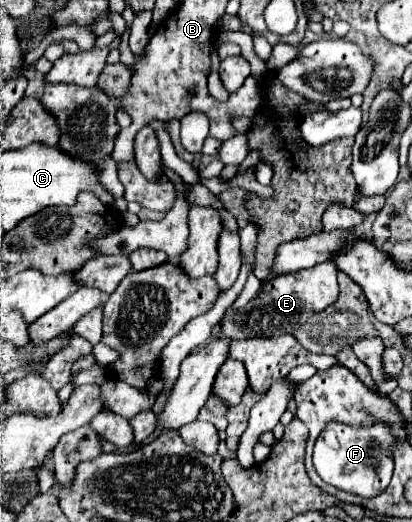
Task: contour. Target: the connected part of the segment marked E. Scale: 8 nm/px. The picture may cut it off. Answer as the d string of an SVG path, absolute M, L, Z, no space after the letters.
M331 261L319 263L311 269L301 269L295 273L279 275L269 283L263 283L259 293L239 311L227 309L225 317L221 319L223 335L235 339L249 339L249 337L273 337L293 333L301 325L307 323L309 317L327 309L339 299L339 283L337 283L337 267Z

